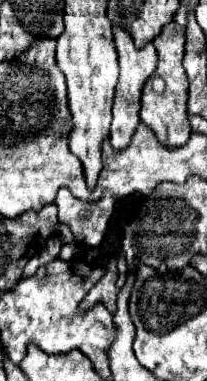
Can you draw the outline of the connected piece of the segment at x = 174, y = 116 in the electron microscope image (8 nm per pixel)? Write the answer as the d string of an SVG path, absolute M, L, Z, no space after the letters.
M175 23L165 25L159 37L155 37L153 45L159 53L159 65L145 83L141 95L141 113L139 113L141 121L155 133L161 145L171 149L183 147L191 137L191 127L187 119L187 75L181 65L183 41L185 41L185 29L175 29Z

